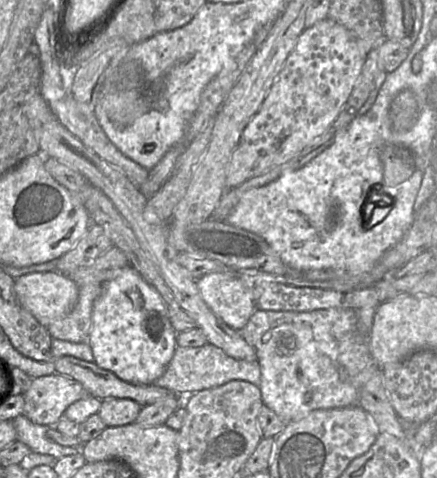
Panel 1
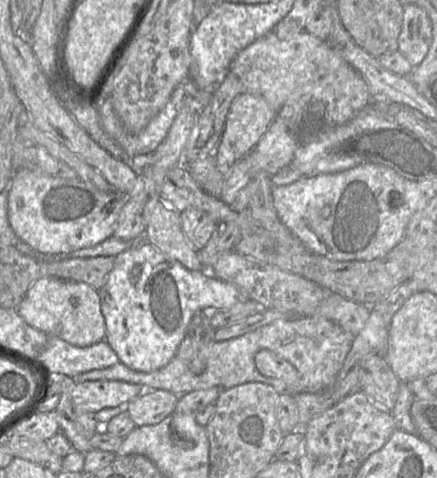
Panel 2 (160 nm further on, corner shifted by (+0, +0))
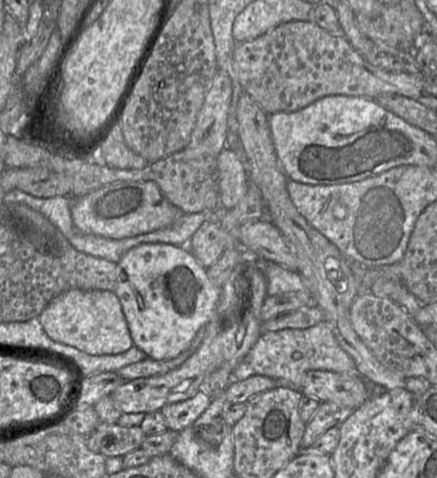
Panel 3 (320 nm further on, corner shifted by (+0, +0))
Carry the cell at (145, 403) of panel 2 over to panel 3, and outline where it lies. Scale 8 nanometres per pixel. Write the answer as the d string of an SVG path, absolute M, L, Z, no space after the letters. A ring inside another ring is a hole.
M199 391L192 398L165 405L159 412L163 415L168 430L179 432L193 424L211 402L209 396Z

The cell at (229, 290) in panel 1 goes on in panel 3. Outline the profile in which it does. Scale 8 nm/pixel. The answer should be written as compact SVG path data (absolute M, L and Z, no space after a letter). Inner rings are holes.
M145 243L138 245L127 251L122 256L121 260L118 262L118 266L119 278L114 293L121 303L122 311L125 316L134 346L143 351L147 355L147 358L156 361L165 361L175 358L181 352L187 350L191 346L192 341L195 338L198 330L211 320L220 301L221 287L211 281L207 274L206 268L202 266L202 264L192 254L190 249L187 248L187 246L171 245L164 243Z

